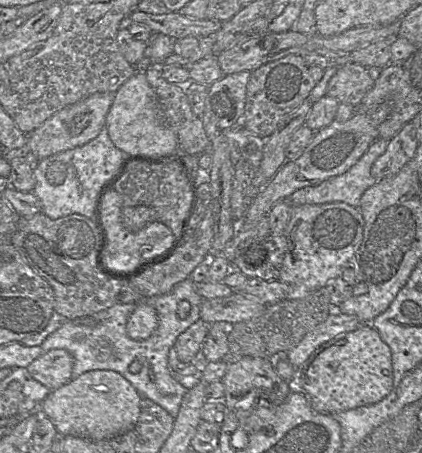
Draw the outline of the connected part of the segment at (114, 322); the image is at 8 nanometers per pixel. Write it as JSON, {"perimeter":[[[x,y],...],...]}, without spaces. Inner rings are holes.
{"perimeter":[[[188,279],[176,284],[166,294],[145,298],[145,302],[154,307],[159,319],[156,331],[146,340],[135,341],[126,332],[126,323],[135,310],[136,303],[120,303],[104,311],[92,314],[95,325],[85,325],[67,320],[58,330],[52,333],[41,345],[44,353],[53,349],[64,349],[74,357],[72,380],[92,370],[112,370],[129,381],[141,397],[148,398],[165,409],[174,419],[177,417],[187,389],[173,377],[168,363],[170,349],[180,334],[200,319],[203,298],[197,291],[197,283]],[[180,301],[188,301],[191,306],[189,316],[182,320],[177,315]],[[134,361],[142,364],[138,373],[131,373],[129,368]]]}

